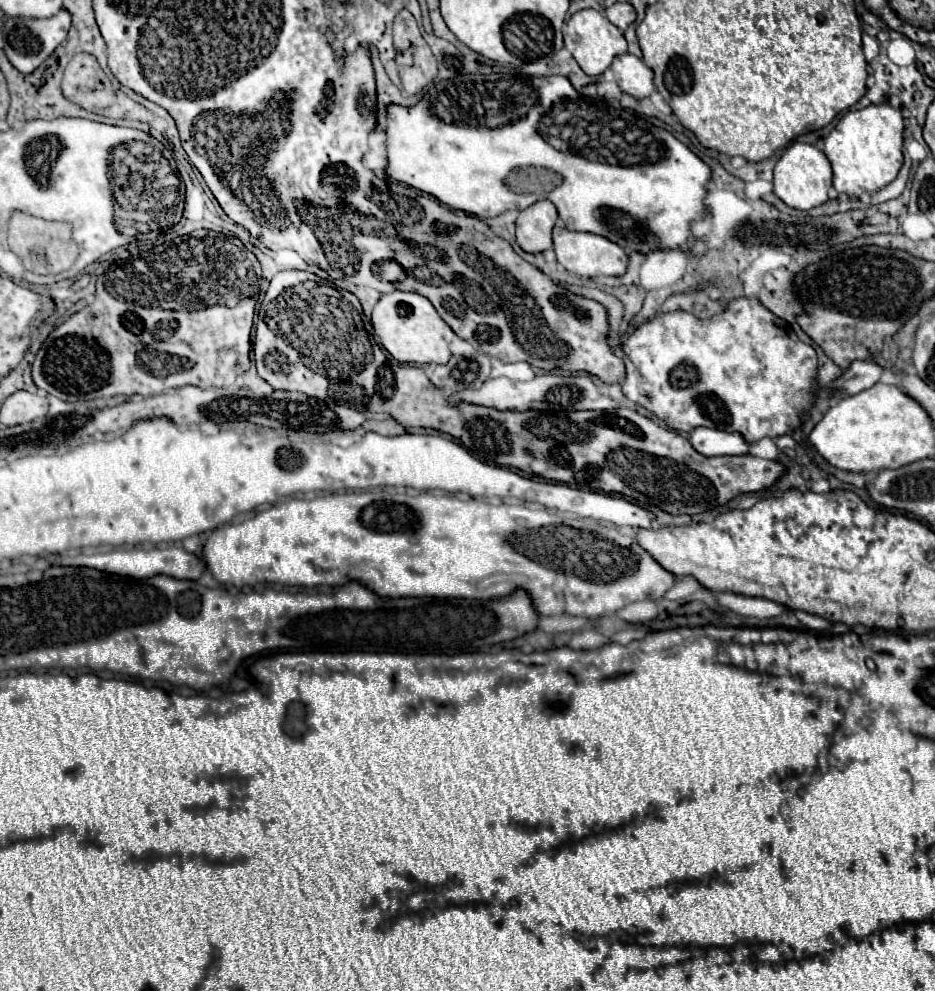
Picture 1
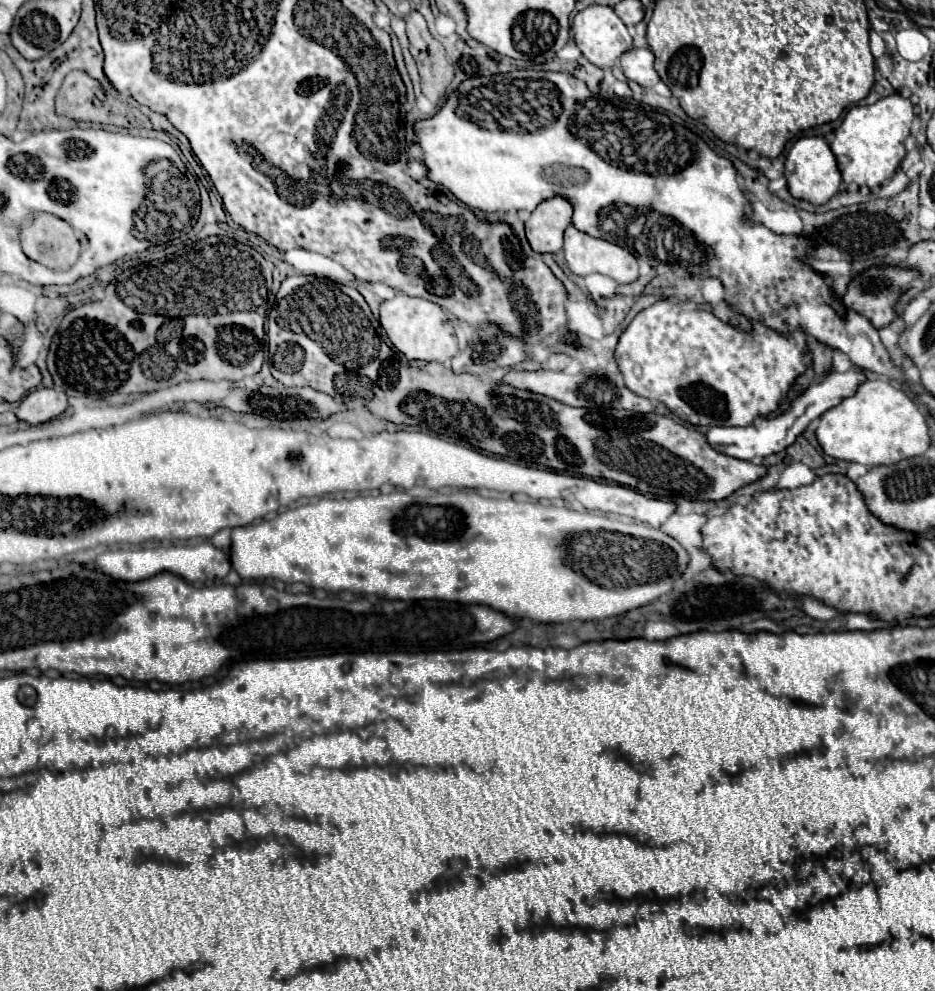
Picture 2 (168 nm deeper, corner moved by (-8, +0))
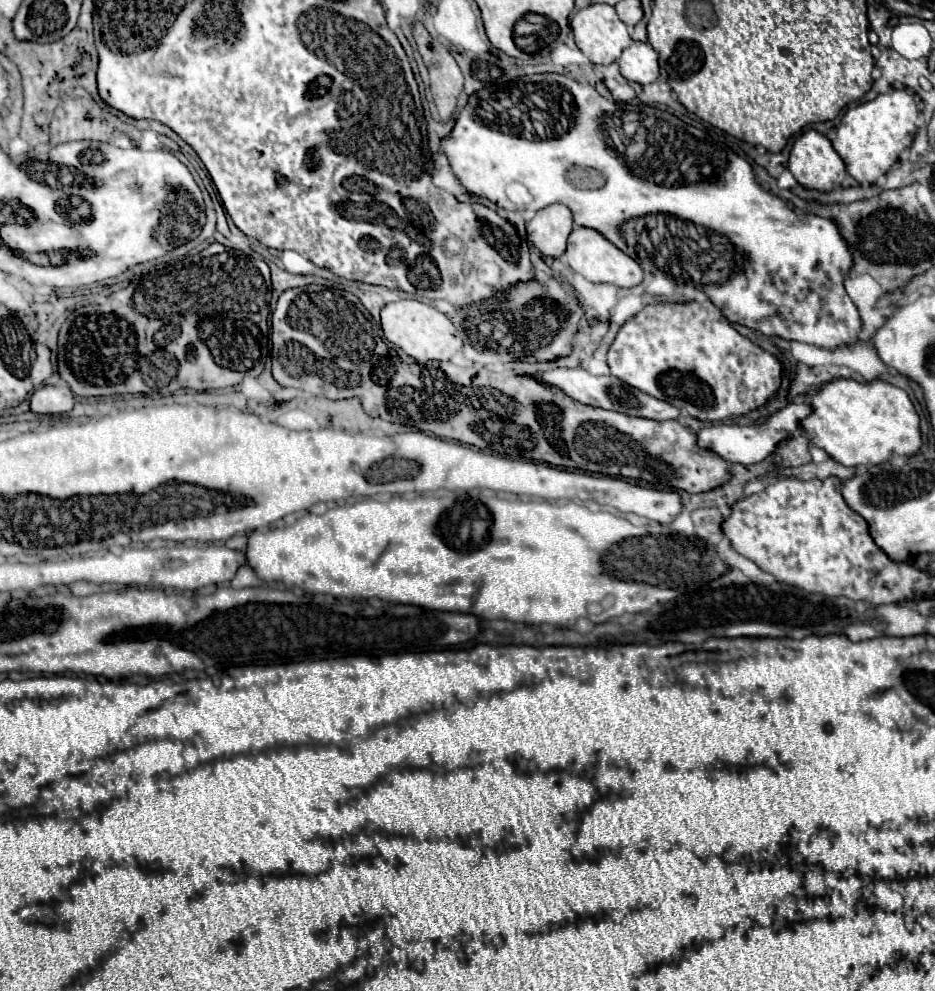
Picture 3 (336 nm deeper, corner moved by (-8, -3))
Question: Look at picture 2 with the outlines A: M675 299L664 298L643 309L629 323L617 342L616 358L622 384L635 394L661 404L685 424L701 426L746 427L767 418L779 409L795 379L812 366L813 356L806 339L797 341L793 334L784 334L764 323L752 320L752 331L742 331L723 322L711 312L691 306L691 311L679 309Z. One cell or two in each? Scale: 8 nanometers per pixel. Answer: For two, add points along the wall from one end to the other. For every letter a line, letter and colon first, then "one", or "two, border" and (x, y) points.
A: one

